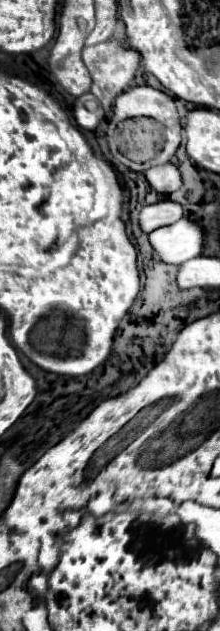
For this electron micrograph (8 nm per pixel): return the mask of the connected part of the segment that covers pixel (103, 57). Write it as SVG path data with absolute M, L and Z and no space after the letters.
M106 40L82 50L82 60L92 76L92 94L100 100L102 108L110 112L118 94L130 88L140 66L140 54L124 48L120 40Z

